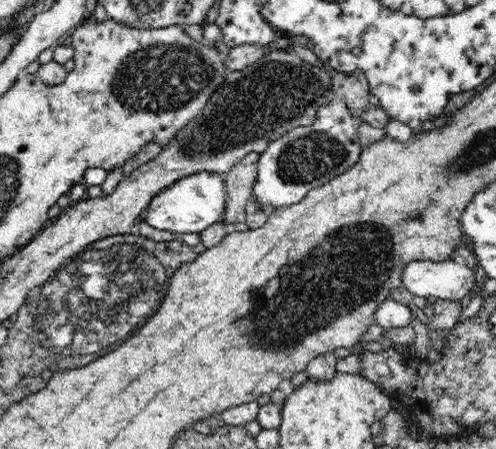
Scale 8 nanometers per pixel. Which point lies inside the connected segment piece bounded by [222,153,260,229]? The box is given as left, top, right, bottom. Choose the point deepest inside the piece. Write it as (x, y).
(240, 179)

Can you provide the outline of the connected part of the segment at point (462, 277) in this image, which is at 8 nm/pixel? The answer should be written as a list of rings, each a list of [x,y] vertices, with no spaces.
[[[414,260],[402,276],[402,286],[413,296],[436,296],[444,300],[460,300],[474,288],[474,270],[448,260]]]

